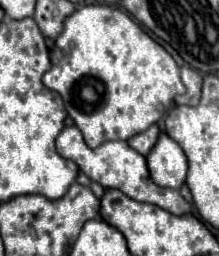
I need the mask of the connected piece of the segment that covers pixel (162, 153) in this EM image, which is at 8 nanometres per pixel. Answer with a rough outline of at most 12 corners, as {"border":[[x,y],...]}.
{"border":[[167,133],[147,155],[153,181],[179,189],[189,167],[183,149]]}

